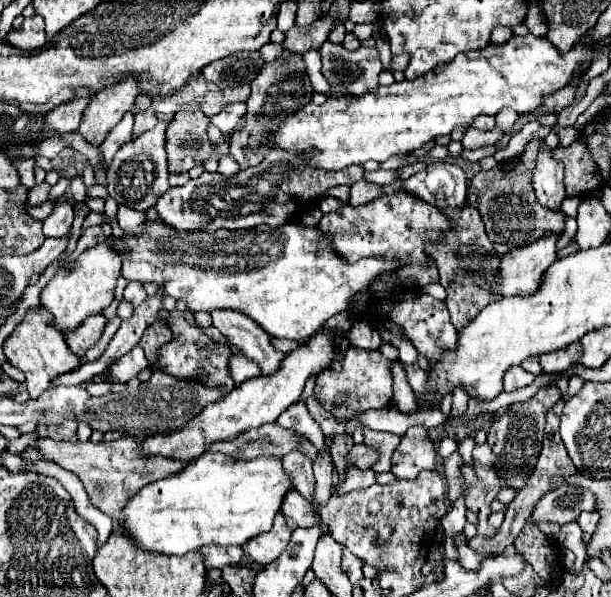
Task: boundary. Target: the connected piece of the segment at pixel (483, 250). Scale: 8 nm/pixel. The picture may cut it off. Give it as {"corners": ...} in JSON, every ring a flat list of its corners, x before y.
{"corners":[[467,206,463,210,447,208,443,212,447,216,453,216,451,232,445,236,445,240,437,248,427,246,427,252,433,254,433,260,441,270,447,270,447,272,439,272,439,282,447,290,445,304,451,312,451,322,455,324,457,332,461,332,461,328,465,328,465,324,469,324,469,320,473,320,473,316,477,316,477,312,481,312,481,308,485,308,485,304,491,304,493,300,503,298,501,294,491,292,501,258,495,252,495,244,489,240,487,232,485,232,481,214,475,208,471,208,471,206]]}

